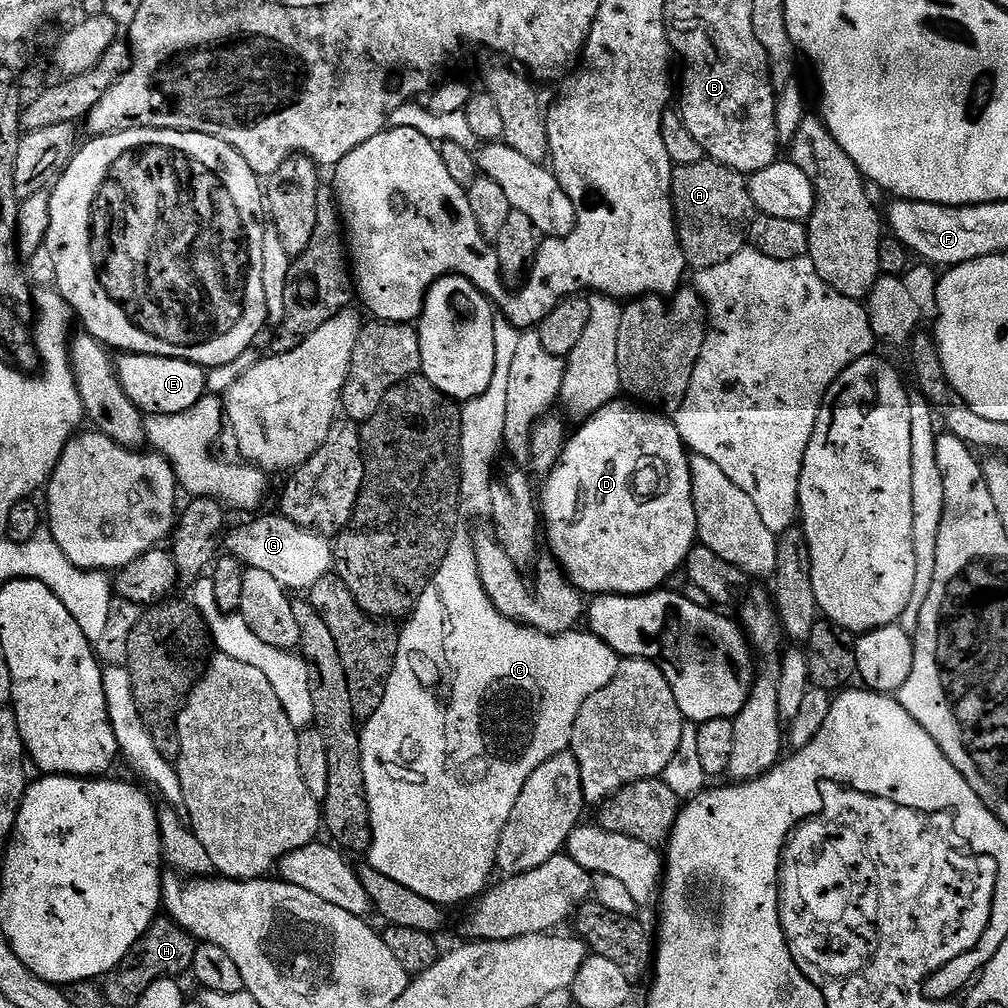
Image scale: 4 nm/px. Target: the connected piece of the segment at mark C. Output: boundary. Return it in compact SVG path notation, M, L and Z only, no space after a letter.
M458 534L453 538L444 565L426 586L418 606L407 617L404 626L404 633L401 631L398 636L396 664L392 668L390 682L384 695L379 697L375 705L377 708L373 707L368 719L363 721L360 733L364 792L368 796L372 823L372 847L366 853L366 860L374 870L381 871L394 882L406 886L430 902L441 906L460 904L463 900L472 902L489 887L493 879L491 876L494 876L496 867L498 842L502 838L502 830L506 830L506 822L510 822L510 810L514 810L514 802L518 802L518 794L522 794L522 786L526 786L526 778L530 778L530 774L534 774L542 762L554 758L560 752L569 751L574 722L578 718L578 710L582 710L582 702L586 702L590 694L598 694L602 686L610 686L614 674L618 674L622 658L606 642L592 635L591 631L573 630L560 636L547 636L545 632L517 624L497 610L495 602L488 597L480 581L480 561L471 535Z

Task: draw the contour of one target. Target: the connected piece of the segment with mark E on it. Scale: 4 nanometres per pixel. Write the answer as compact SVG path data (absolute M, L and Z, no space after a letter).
M125 352L115 357L116 376L122 382L122 390L138 406L140 411L148 416L161 416L162 414L182 414L182 410L190 410L206 394L208 378L205 369L197 364L191 364L178 358L166 358L165 356L147 356L137 352Z

